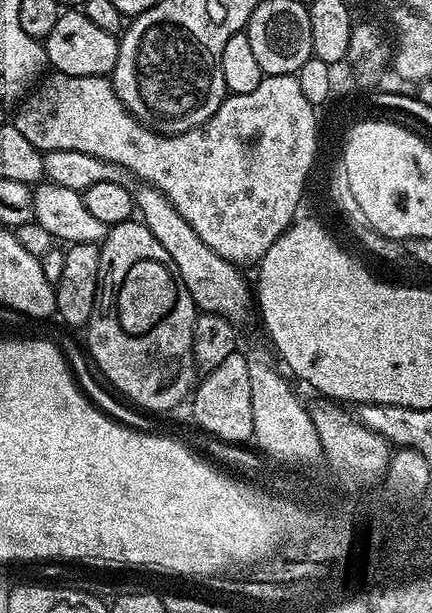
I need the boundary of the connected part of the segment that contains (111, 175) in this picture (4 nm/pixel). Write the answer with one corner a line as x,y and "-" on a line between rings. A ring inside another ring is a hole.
47,151
44,154
44,173
49,183
56,183
62,188
70,188
79,192
89,190
91,186
99,182
122,184
122,188
132,193
132,201
144,226
154,232
154,240
158,240
158,244
166,248
170,260
174,260
174,268
178,268
182,276
182,284
186,284
197,311
206,314
221,314
223,318
233,320
247,316
248,305
251,302
253,305
254,302
254,294
250,289
250,284
248,286
243,276
240,275
241,267
237,263
227,262
225,258
218,256
214,248
206,248
198,232
194,232
194,228
190,228
190,224
182,220
178,208
174,208
174,204
170,204
170,200
162,196
162,192
158,192
147,182
139,181
126,168
118,164
110,164
106,160
98,160
98,156
90,156
86,152

